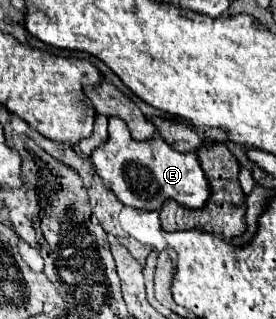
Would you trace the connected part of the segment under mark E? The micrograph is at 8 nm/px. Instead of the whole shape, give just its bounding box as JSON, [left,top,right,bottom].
[90,117,208,211]

